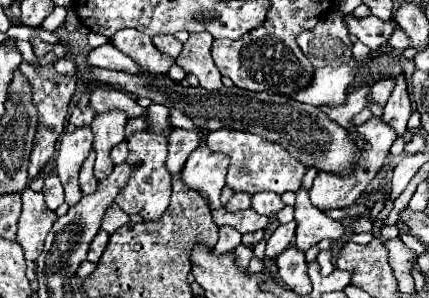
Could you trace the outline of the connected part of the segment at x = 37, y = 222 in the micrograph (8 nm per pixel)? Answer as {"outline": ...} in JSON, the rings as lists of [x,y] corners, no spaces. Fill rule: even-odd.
{"outline":[[[29,186],[25,188],[25,192],[21,192],[21,200],[23,200],[23,208],[17,224],[19,226],[17,242],[25,252],[25,260],[37,260],[45,236],[49,234],[51,226],[57,220],[57,214],[47,208],[43,194],[33,192]]]}

